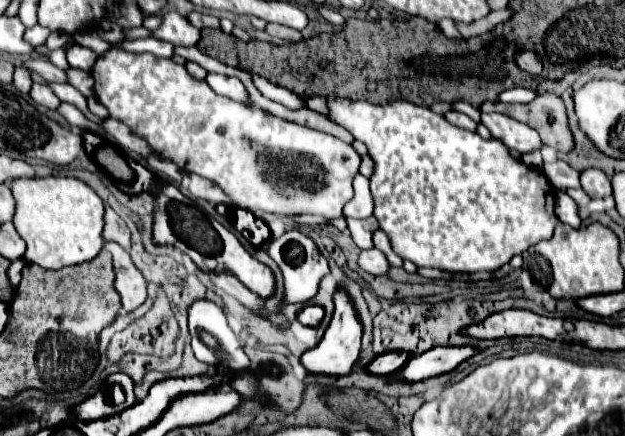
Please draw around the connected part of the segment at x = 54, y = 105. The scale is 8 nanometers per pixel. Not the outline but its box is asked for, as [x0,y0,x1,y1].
[30,83,60,109]

